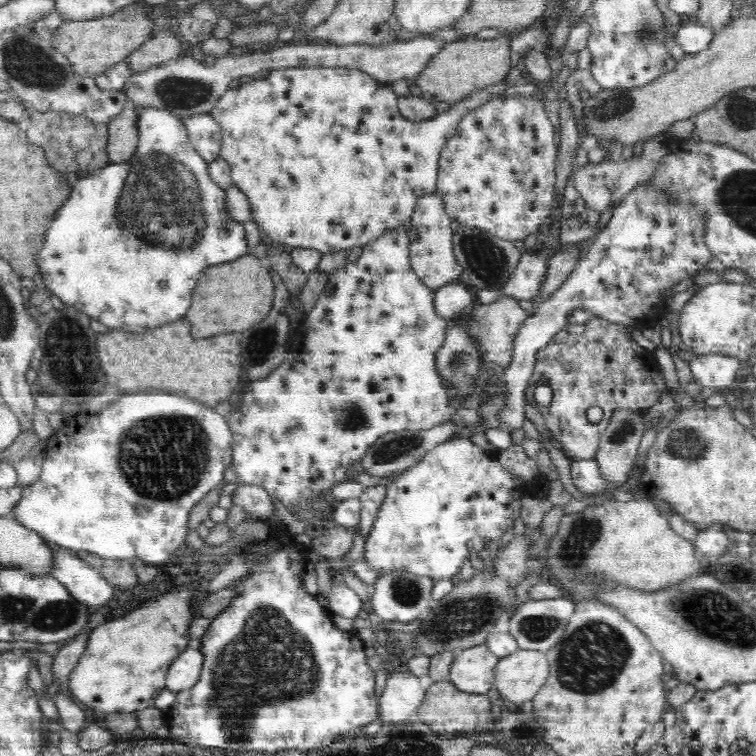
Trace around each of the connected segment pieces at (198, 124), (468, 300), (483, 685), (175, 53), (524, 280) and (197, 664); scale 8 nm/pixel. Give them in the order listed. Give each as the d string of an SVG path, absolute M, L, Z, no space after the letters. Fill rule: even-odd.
M211 113L190 116L183 124L186 125L192 146L207 163L220 157L222 132Z
M456 281L434 291L434 310L445 319L452 319L472 306L475 290Z
M485 644L457 654L449 672L449 681L462 692L485 695L494 686L494 671L499 658Z
M167 21L162 31L148 39L137 51L132 51L126 61L132 75L136 75L153 68L152 66L181 58L181 52L180 41L176 39L172 26Z
M525 252L515 271L508 277L500 289L507 296L518 300L532 300L539 295L543 280L546 279L548 256L546 254L528 254Z
M186 647L173 661L167 672L165 688L178 693L192 688L200 678L203 667L203 654L191 647Z

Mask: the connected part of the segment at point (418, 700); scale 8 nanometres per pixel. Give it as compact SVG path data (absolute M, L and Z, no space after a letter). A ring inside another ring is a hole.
M395 672L388 675L386 686L379 698L379 720L388 724L415 719L427 691L420 678L412 673Z

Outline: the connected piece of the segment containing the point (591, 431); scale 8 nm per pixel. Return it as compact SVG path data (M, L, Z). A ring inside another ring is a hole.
M594 315L586 324L569 323L538 351L525 400L528 400L530 406L536 408L544 417L552 438L562 446L565 455L571 460L580 461L595 459L599 452L600 436L606 431L615 409L630 408L633 412L643 414L662 398L664 392L667 392L666 383L653 360L653 353L638 345L634 339L628 338L626 325L616 324ZM540 384L550 386L553 390L553 397L548 407L538 406L534 399L534 389ZM592 406L598 406L604 411L604 417L598 424L592 424L587 418L587 410Z

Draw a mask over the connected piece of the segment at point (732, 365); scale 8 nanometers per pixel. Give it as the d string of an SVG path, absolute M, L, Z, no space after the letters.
M697 355L689 361L692 376L695 382L704 388L724 389L731 386L732 382L738 378L736 372L742 370L742 362L735 356L724 355Z

